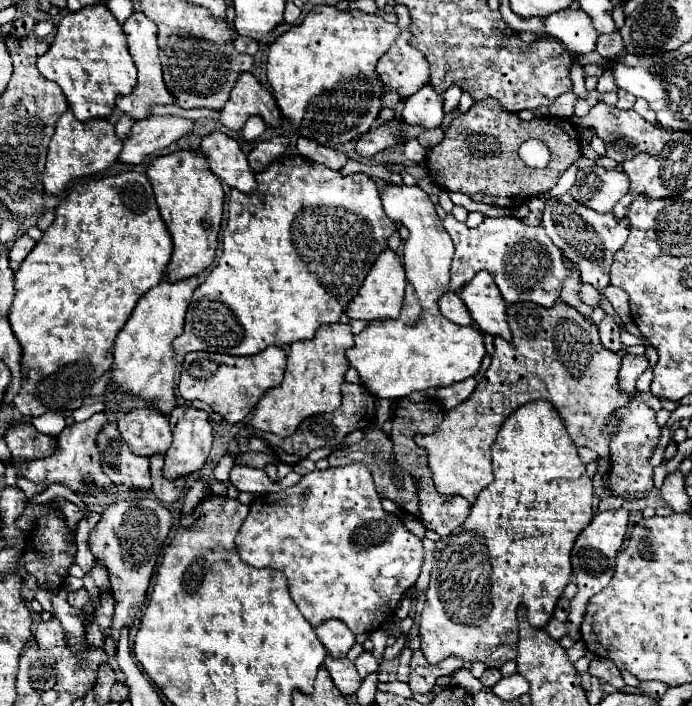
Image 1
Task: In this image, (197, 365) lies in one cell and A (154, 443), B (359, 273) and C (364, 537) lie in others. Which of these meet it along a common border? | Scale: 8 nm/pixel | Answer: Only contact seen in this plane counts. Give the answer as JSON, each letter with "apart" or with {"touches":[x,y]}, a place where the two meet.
{"A":"apart","B":{"touches":[234,354]},"C":"apart"}

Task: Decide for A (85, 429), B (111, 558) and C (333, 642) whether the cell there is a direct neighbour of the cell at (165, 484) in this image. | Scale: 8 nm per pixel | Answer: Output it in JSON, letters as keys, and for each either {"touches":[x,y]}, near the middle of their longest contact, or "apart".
{"A":"apart","B":{"touches":[161,500]},"C":"apart"}

